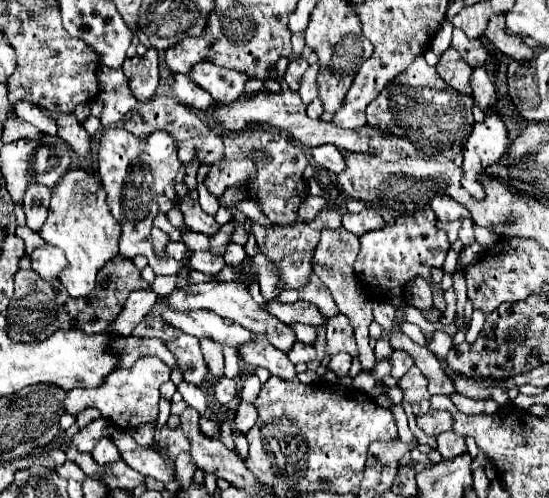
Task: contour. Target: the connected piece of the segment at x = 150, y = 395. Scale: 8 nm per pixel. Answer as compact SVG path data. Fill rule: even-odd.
M143 356L143 360L137 360L131 368L113 370L111 376L107 376L105 384L99 388L79 388L75 392L69 392L65 410L77 416L81 410L95 406L101 416L111 418L117 426L123 426L123 430L135 428L139 424L153 424L159 412L159 386L169 380L169 374L171 370L161 360L155 360L155 356Z

